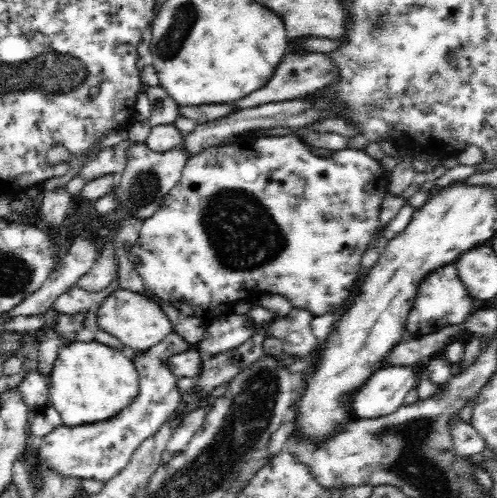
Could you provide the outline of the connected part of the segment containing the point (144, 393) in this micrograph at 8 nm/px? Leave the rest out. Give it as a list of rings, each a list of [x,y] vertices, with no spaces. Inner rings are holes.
[[[170,332],[156,346],[136,351],[132,356],[139,374],[139,392],[135,402],[113,420],[85,426],[60,426],[46,434],[34,454],[40,467],[64,478],[93,478],[100,482],[109,481],[118,474],[141,442],[158,432],[158,428],[178,410],[178,403],[182,400],[181,391],[177,387],[177,377],[165,366],[165,360],[190,348],[192,346],[185,340],[175,332]]]

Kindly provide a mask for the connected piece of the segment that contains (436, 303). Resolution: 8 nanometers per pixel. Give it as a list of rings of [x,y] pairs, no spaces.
[[[453,263],[439,266],[426,275],[414,297],[413,307],[407,314],[403,338],[410,340],[438,332],[446,326],[462,324],[477,307],[477,301],[467,294],[465,286],[457,275]]]

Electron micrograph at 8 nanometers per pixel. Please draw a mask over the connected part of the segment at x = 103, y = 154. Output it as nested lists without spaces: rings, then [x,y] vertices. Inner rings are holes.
[[[128,139],[101,150],[97,157],[92,162],[88,162],[78,174],[83,176],[86,181],[100,176],[110,176],[110,174],[120,179],[122,172],[128,166],[128,152],[130,152],[132,144],[134,142]]]

